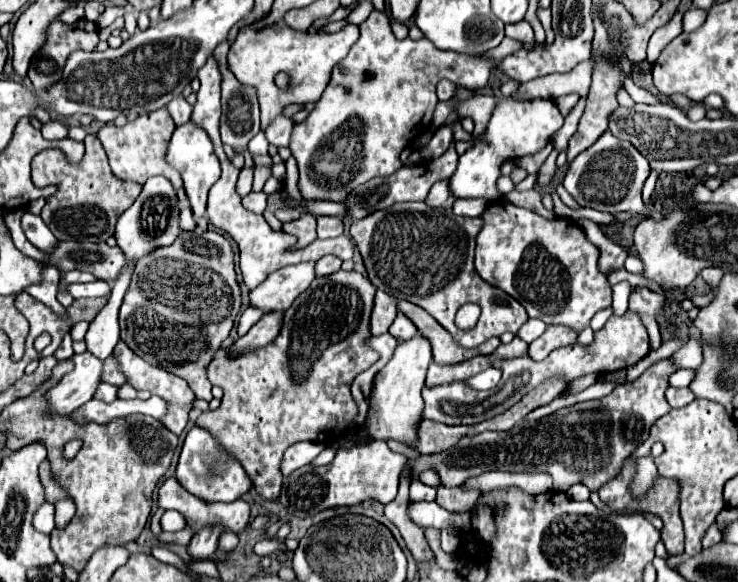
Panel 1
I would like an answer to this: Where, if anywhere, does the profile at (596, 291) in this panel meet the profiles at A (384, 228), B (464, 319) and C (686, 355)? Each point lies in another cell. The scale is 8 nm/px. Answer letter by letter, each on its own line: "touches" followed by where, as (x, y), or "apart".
A: touches (488, 282)
B: apart
C: apart

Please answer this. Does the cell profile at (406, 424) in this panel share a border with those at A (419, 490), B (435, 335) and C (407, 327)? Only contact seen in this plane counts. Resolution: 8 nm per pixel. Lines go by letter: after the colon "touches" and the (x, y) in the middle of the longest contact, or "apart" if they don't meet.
A: apart
B: touches (429, 343)
C: touches (412, 337)

